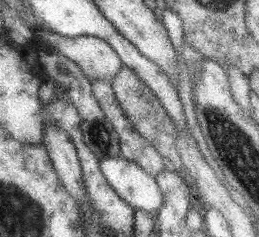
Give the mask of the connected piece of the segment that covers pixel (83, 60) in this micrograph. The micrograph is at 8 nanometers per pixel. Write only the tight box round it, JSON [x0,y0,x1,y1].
[43,31,124,82]

